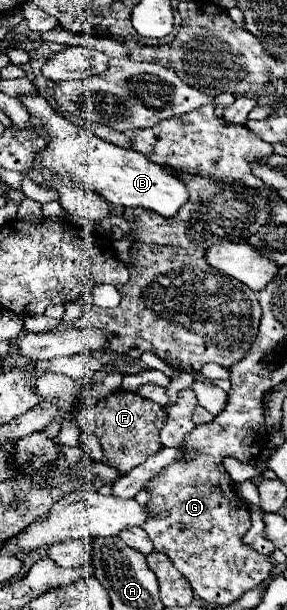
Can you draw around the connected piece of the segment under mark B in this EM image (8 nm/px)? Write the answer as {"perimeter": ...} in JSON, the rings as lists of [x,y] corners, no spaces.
{"perimeter":[[[39,95],[21,97],[21,101],[31,115],[37,115],[43,121],[43,127],[51,135],[49,145],[43,149],[43,153],[39,155],[39,161],[35,161],[33,169],[29,171],[29,177],[35,183],[45,185],[43,177],[35,173],[35,167],[45,167],[59,175],[63,173],[71,175],[79,185],[101,193],[101,197],[105,197],[113,205],[143,207],[163,217],[175,217],[175,213],[187,203],[189,191],[187,191],[187,185],[181,181],[181,177],[169,173],[167,169],[163,169],[163,165],[157,165],[155,161],[151,161],[147,153],[139,153],[139,151],[103,141],[89,127],[75,125],[69,119],[55,113],[53,107],[49,109],[49,103]]]}

